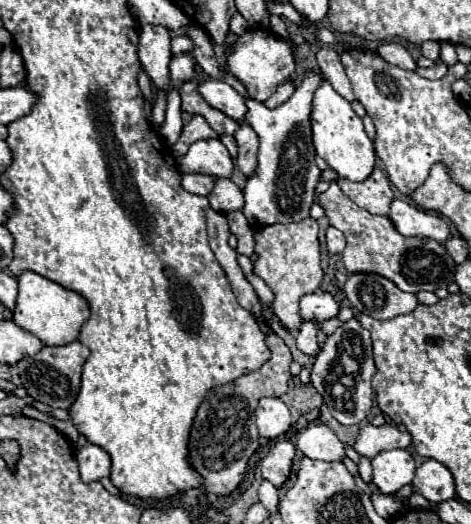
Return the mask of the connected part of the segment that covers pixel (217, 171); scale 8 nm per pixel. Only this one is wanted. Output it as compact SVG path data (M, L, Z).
M201 140L191 144L189 152L179 158L183 174L207 174L213 178L231 178L233 160L221 140Z

